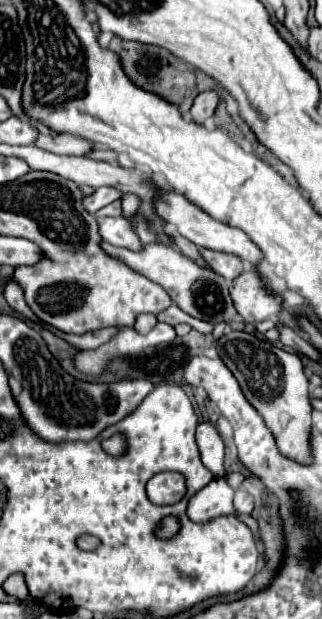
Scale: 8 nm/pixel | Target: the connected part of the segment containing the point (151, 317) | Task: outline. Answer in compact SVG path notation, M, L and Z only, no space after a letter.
M145 314L145 318L137 318L135 320L135 330L141 334L147 334L147 330L151 330L157 324L157 316L155 314Z

